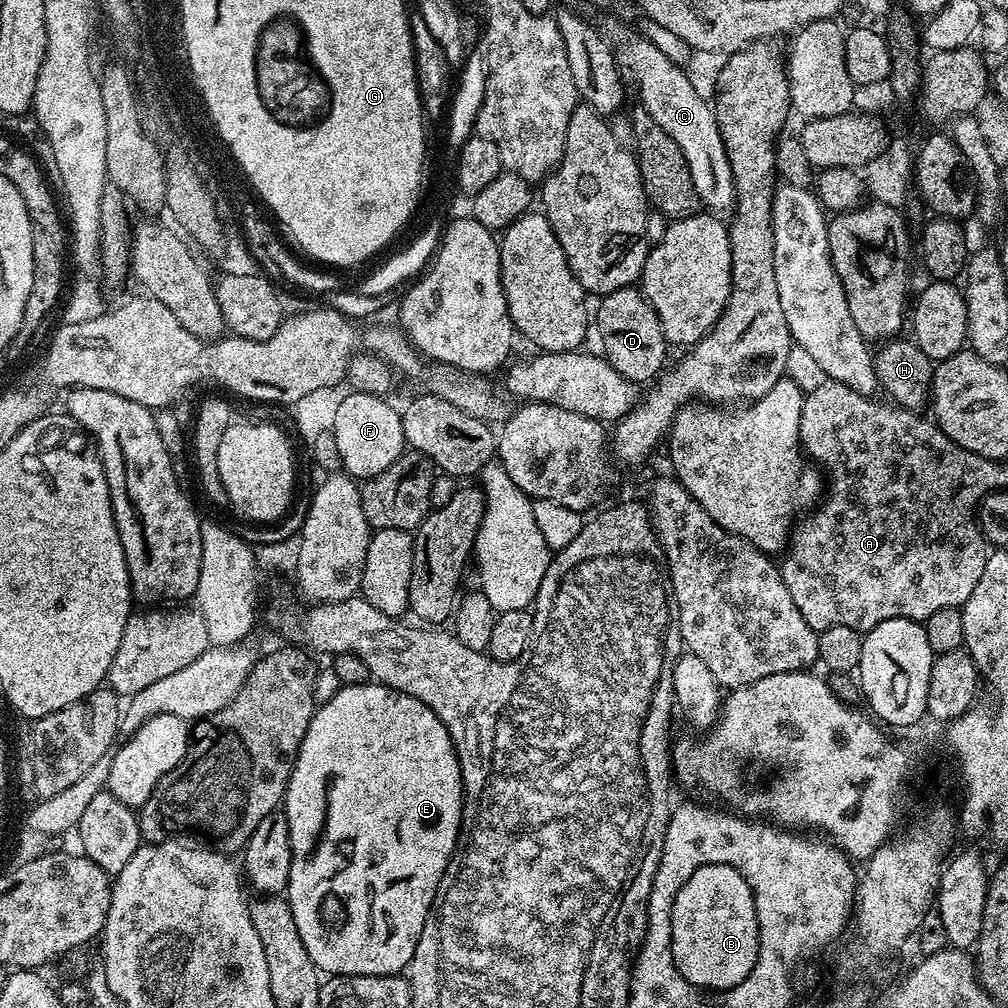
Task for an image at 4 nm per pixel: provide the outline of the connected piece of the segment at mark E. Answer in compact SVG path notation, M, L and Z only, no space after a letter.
M369 682L345 684L328 702L317 707L302 738L302 746L292 761L292 773L284 792L282 811L290 826L292 847L286 899L294 914L294 926L298 926L298 934L302 934L302 946L306 946L306 954L310 954L321 973L333 976L394 976L407 969L414 958L418 938L422 938L422 926L426 926L426 918L432 909L446 866L456 853L463 809L464 783L456 748L452 745L446 726L436 717L434 710L430 710L430 706L405 692Z

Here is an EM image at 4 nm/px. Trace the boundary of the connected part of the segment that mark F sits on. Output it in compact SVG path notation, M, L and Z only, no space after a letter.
M355 390L343 399L331 432L337 439L338 453L341 454L343 471L347 475L353 478L377 476L382 474L382 470L390 467L399 456L404 455L406 445L400 412L392 409L388 402L383 396Z

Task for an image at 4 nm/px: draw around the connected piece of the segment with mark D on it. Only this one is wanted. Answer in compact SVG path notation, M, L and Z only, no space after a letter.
M636 286L623 288L601 295L599 300L600 305L594 308L594 328L595 331L596 328L600 331L600 340L604 343L604 349L602 349L604 359L610 362L610 366L614 366L614 370L618 370L618 374L622 374L622 378L631 380L637 386L644 386L655 381L665 367L664 355L670 351L670 345L662 334L662 322L658 322L658 314L654 314L643 291Z

